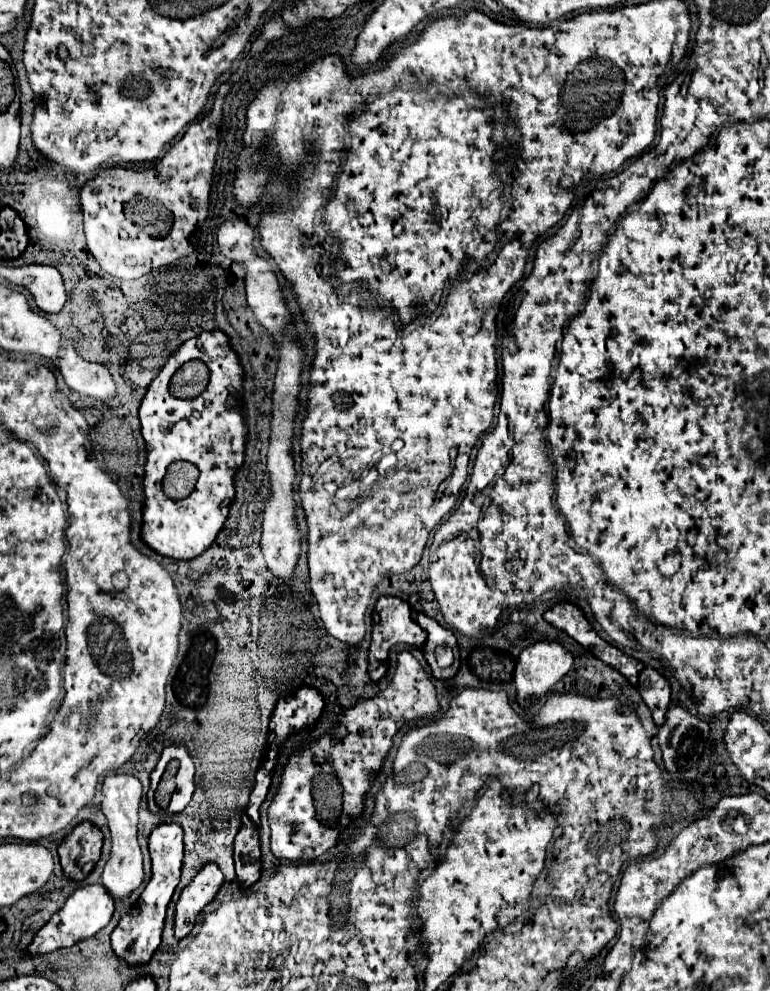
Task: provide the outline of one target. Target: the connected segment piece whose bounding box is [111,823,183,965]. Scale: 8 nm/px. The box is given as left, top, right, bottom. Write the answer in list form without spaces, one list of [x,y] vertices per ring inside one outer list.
[[[175,823],[157,825],[149,835],[149,851],[151,851],[151,863],[153,863],[151,879],[145,891],[141,893],[139,901],[135,903],[135,907],[127,915],[121,917],[121,921],[111,933],[113,951],[131,965],[147,963],[161,943],[165,911],[179,883],[179,873],[181,873],[181,863],[183,863],[183,829]]]

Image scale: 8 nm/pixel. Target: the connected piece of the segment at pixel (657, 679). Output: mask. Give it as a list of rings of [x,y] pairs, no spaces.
[[[645,667],[639,675],[639,693],[647,707],[651,709],[653,721],[657,725],[665,723],[665,715],[671,703],[671,685],[669,681],[653,667]]]

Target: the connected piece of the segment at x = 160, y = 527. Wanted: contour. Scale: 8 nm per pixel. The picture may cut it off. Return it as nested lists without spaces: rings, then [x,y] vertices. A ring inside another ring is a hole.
[[[205,331],[181,347],[167,359],[165,367],[147,387],[139,405],[141,435],[147,447],[147,463],[143,475],[143,523],[141,539],[159,555],[187,561],[201,555],[221,531],[229,503],[235,497],[233,475],[243,463],[247,427],[241,417],[243,369],[237,355],[229,347],[223,331]],[[199,359],[209,367],[209,385],[195,399],[175,399],[169,395],[169,379],[187,361]],[[173,461],[189,461],[199,469],[199,479],[193,493],[185,499],[171,501],[165,497],[161,479]]]

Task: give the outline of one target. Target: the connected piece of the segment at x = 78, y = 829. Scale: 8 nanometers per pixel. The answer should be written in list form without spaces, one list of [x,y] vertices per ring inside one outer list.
[[[89,821],[75,825],[73,831],[59,845],[59,857],[65,875],[73,881],[83,881],[85,879],[83,865],[99,861],[101,845],[103,833],[97,825]]]

